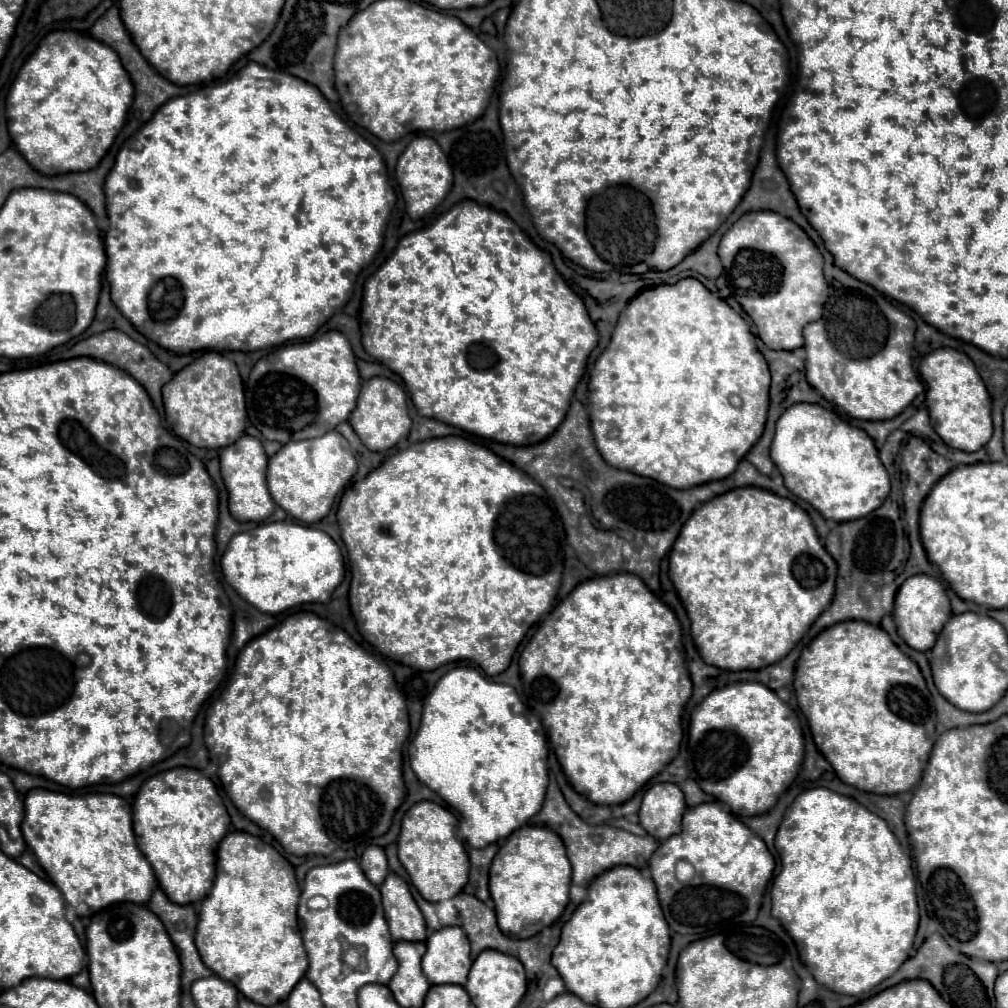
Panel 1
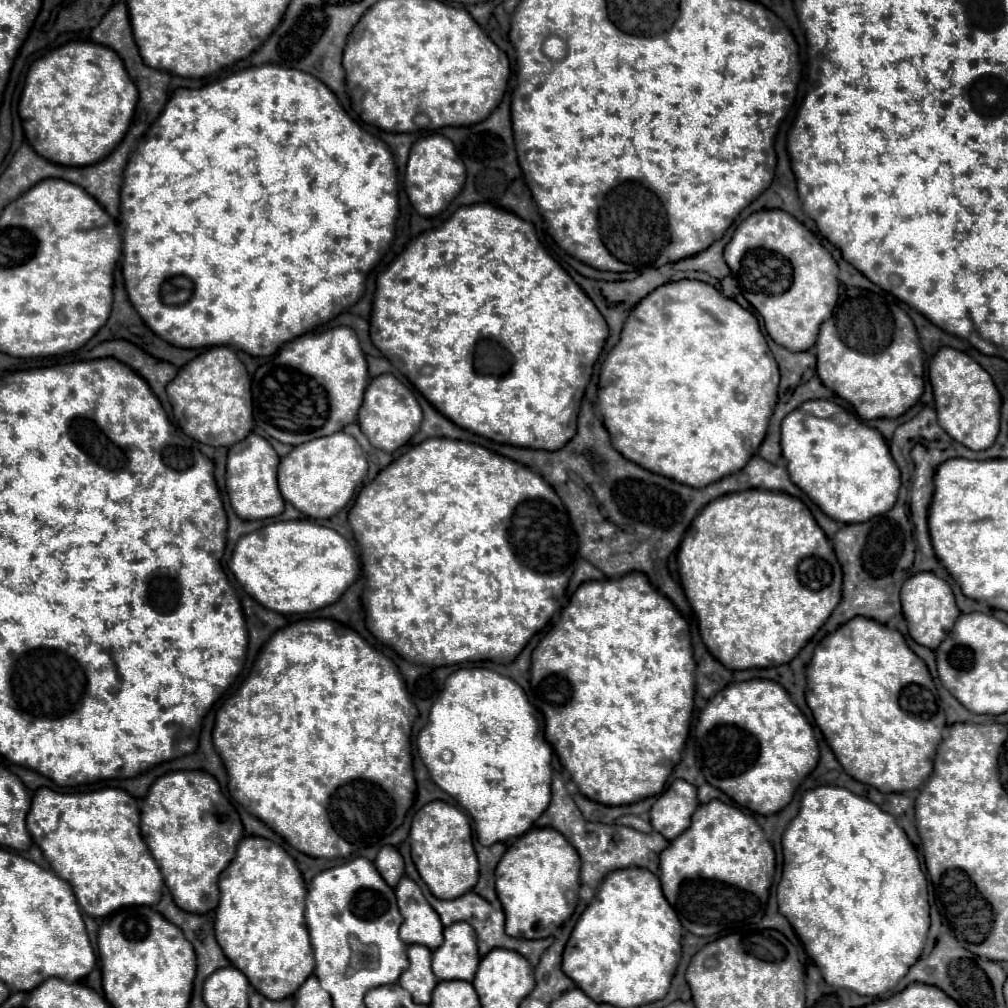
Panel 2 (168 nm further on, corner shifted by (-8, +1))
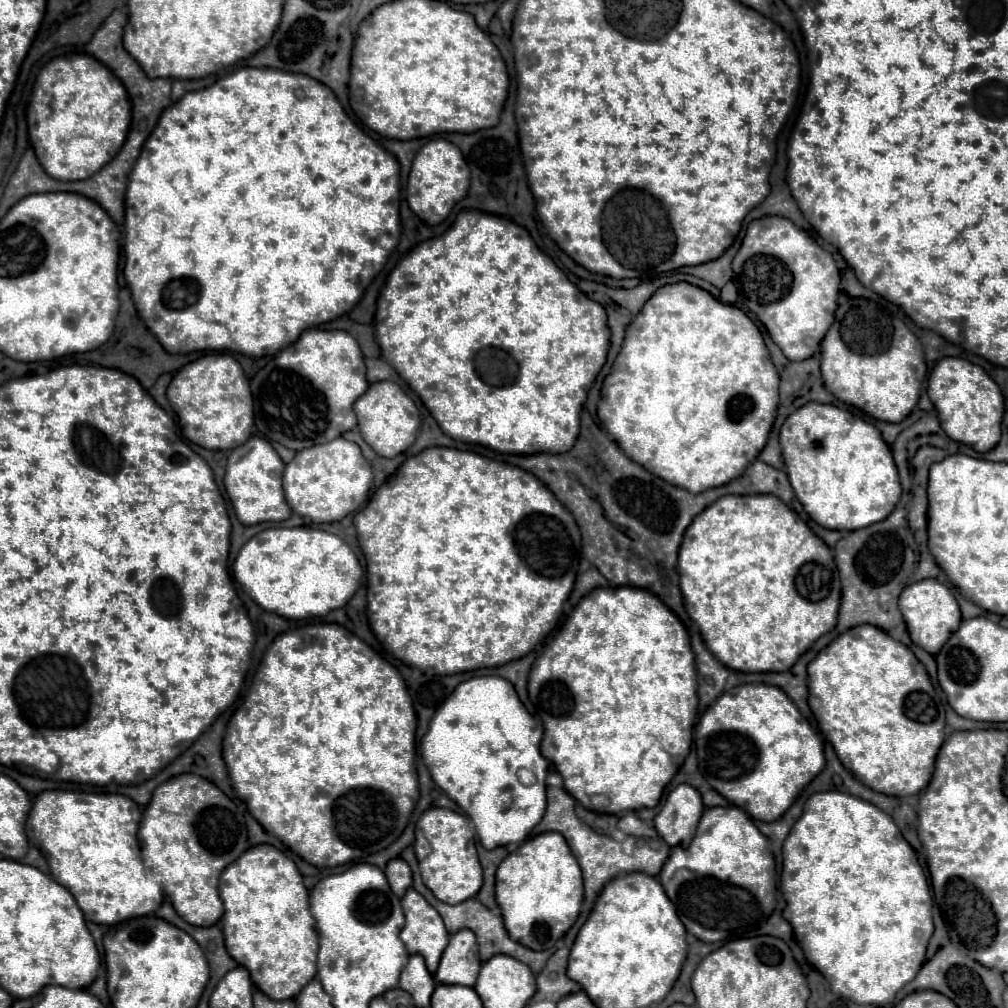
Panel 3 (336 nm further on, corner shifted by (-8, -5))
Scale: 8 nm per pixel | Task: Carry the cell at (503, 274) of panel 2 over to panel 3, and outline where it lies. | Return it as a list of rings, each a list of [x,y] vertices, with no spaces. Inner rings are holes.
[[[463,209],[457,215],[457,219],[461,221],[455,221],[445,235],[427,239],[410,250],[389,275],[377,299],[374,317],[375,339],[381,347],[381,355],[389,365],[395,367],[401,379],[405,379],[409,387],[421,397],[421,401],[431,411],[443,433],[447,433],[449,437],[463,443],[487,445],[499,453],[565,453],[573,447],[579,435],[579,415],[587,397],[587,389],[591,387],[593,379],[597,377],[607,359],[609,329],[605,309],[599,303],[585,297],[565,277],[565,273],[537,249],[525,227],[511,223],[509,219],[499,219],[499,215],[487,215],[483,211],[471,209]]]

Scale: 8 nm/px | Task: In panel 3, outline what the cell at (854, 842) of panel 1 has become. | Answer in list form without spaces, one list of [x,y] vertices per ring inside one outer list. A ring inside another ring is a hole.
[[[827,791],[827,793],[815,793],[807,799],[805,807],[803,807],[803,815],[801,819],[793,825],[793,829],[789,831],[785,843],[783,843],[783,871],[781,871],[781,893],[787,901],[787,907],[783,909],[783,919],[787,919],[793,927],[795,939],[799,941],[799,945],[805,951],[805,957],[811,965],[815,965],[823,977],[831,983],[831,991],[835,991],[837,995],[843,995],[859,1005],[879,1005],[885,1007],[889,1003],[893,1003],[897,991],[907,985],[917,971],[921,969],[923,961],[925,961],[925,949],[927,949],[927,941],[933,933],[933,919],[931,919],[931,895],[929,895],[929,883],[927,877],[917,861],[915,851],[911,849],[911,845],[903,839],[901,831],[897,829],[897,825],[893,823],[893,819],[883,813],[879,807],[853,797],[849,793],[839,793],[839,791]]]

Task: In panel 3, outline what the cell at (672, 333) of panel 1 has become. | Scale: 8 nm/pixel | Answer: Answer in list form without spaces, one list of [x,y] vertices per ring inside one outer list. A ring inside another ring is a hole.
[[[675,283],[675,285],[665,285],[665,287],[657,289],[653,293],[653,297],[643,305],[639,315],[631,321],[625,341],[621,345],[621,351],[611,367],[611,373],[603,381],[597,415],[603,423],[603,427],[607,429],[607,433],[617,441],[617,445],[623,449],[623,453],[631,461],[639,463],[641,467],[645,467],[653,475],[659,475],[663,481],[667,481],[671,485],[683,487],[691,493],[699,493],[699,491],[707,491],[707,489],[713,489],[713,487],[733,481],[735,477],[739,477],[745,471],[745,467],[751,461],[755,461],[759,457],[761,449],[767,443],[771,425],[775,421],[775,411],[777,411],[777,401],[779,401],[777,387],[779,387],[779,373],[775,371],[775,365],[771,363],[769,351],[767,351],[763,337],[761,337],[759,329],[755,327],[755,323],[735,305],[725,305],[725,303],[717,301],[709,291],[689,285],[689,283]]]

